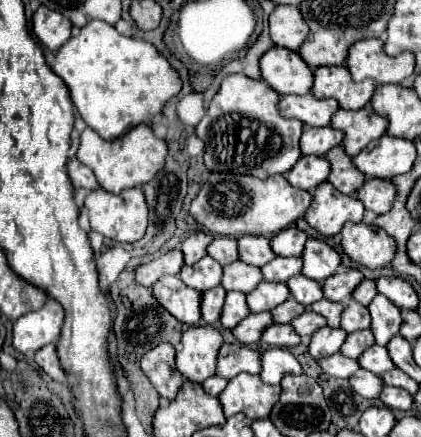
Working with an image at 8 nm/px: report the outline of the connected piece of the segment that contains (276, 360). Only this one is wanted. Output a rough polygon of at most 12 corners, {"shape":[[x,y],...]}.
{"shape":[[287,348],[261,354],[261,380],[279,384],[287,374],[303,374]]}

